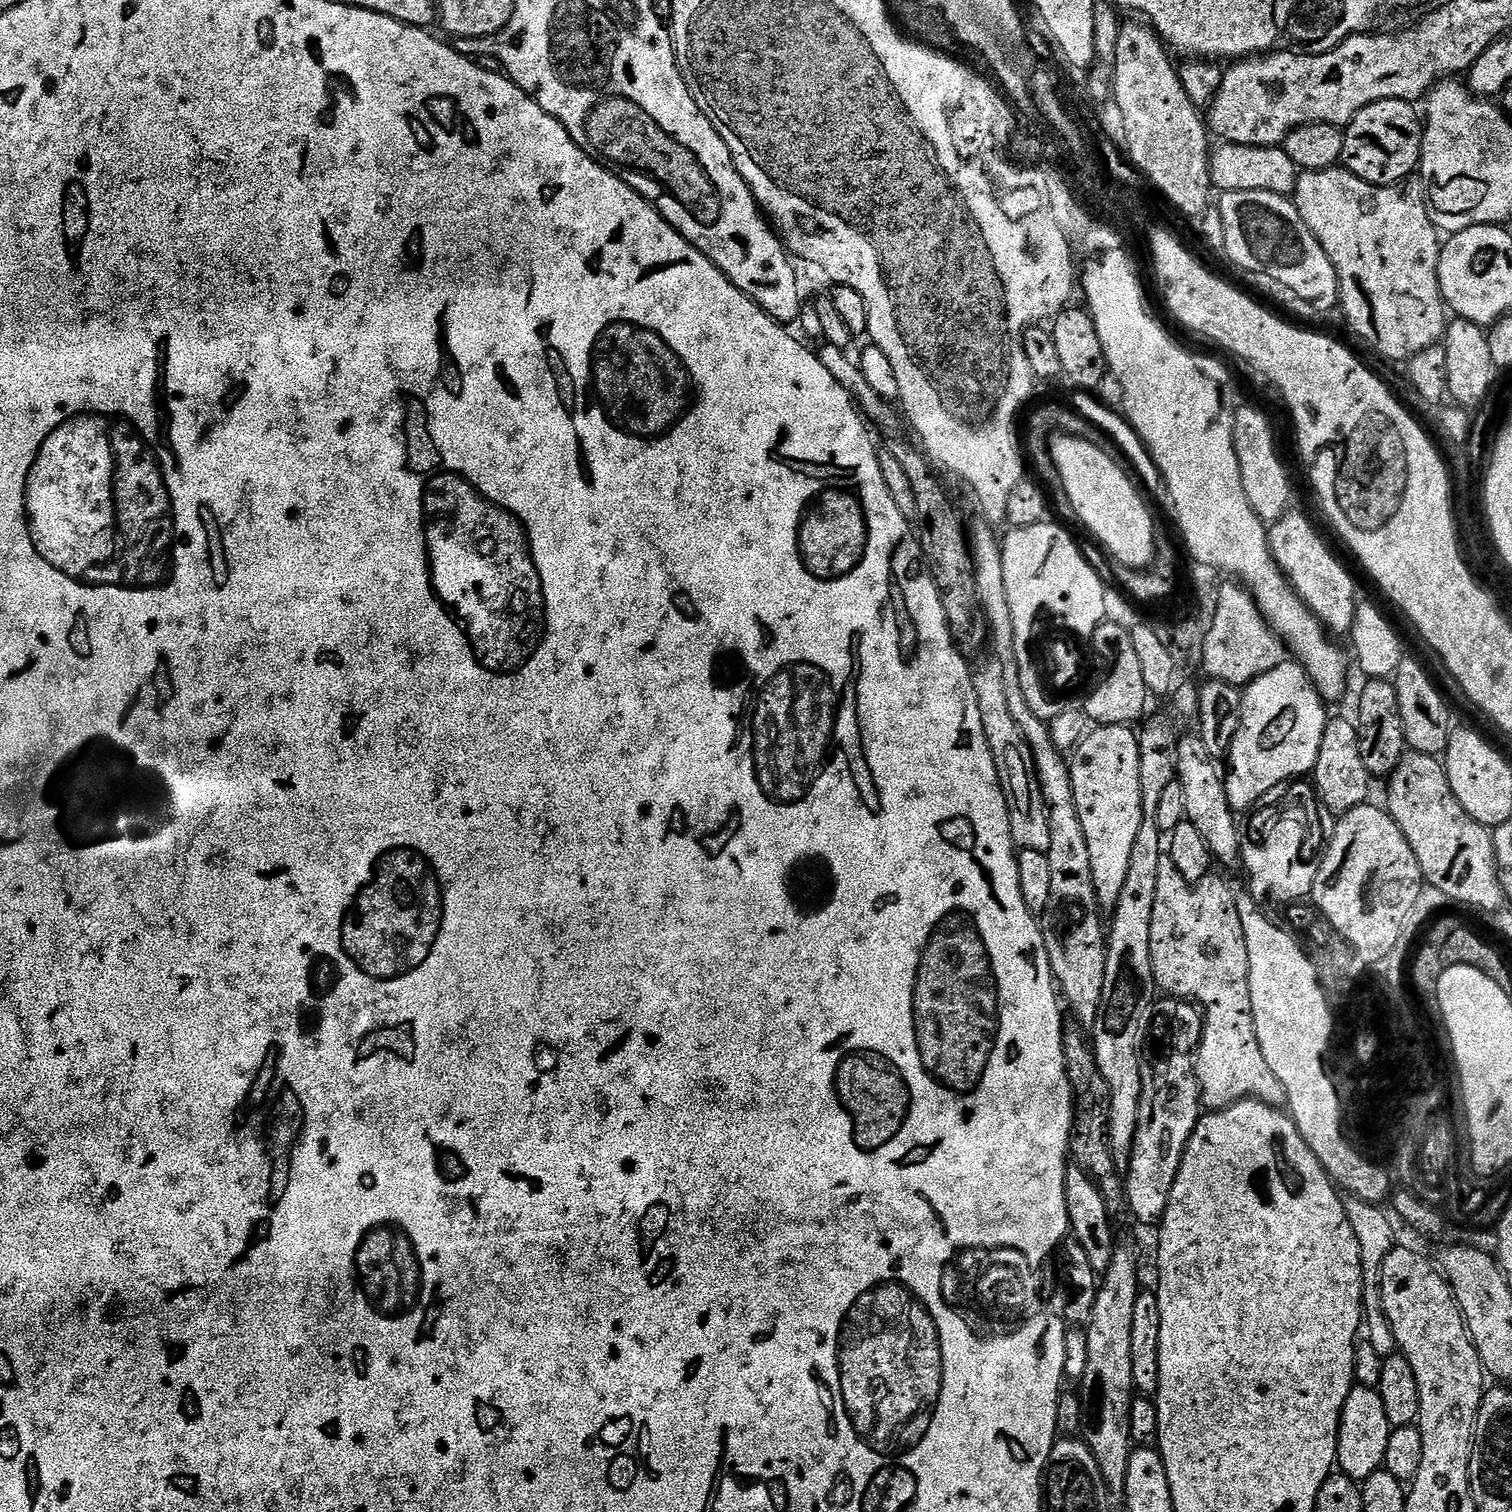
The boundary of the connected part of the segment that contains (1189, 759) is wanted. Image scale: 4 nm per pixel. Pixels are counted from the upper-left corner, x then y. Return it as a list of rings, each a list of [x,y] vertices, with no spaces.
[[[1199,734],[1179,737],[1175,779],[1184,795],[1183,815],[1198,829],[1198,834],[1206,838],[1206,846],[1212,851],[1213,857],[1219,863],[1221,861],[1230,866],[1240,856],[1240,828],[1236,825],[1237,813],[1228,801],[1224,778],[1221,765],[1208,753],[1206,742],[1202,742]]]

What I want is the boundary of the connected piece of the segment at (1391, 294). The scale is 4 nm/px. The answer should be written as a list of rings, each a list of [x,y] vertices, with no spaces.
[[[1337,166],[1327,168],[1321,172],[1301,171],[1296,178],[1294,203],[1298,214],[1302,218],[1302,222],[1306,222],[1306,226],[1314,234],[1314,238],[1318,238],[1322,250],[1326,250],[1326,254],[1334,266],[1336,277],[1340,283],[1339,307],[1342,309],[1342,312],[1344,308],[1344,316],[1348,319],[1349,326],[1352,327],[1366,343],[1373,344],[1386,359],[1407,362],[1411,360],[1412,357],[1417,356],[1422,350],[1437,347],[1437,345],[1443,341],[1446,329],[1446,319],[1444,320],[1446,305],[1444,303],[1444,295],[1440,292],[1440,283],[1438,282],[1438,274],[1436,273],[1442,247],[1442,240],[1438,235],[1438,229],[1432,225],[1432,219],[1428,213],[1428,205],[1423,195],[1421,195],[1419,191],[1403,192],[1402,189],[1403,187],[1400,186],[1371,184],[1362,178],[1358,178],[1352,172],[1348,171],[1347,168]]]

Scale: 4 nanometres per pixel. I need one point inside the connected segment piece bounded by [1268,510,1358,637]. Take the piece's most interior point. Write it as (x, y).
(1326, 588)

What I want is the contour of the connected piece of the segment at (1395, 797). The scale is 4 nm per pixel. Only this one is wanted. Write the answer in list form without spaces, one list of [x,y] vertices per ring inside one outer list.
[[[1411,750],[1405,751],[1400,764],[1387,777],[1386,783],[1388,783],[1386,810],[1402,830],[1406,842],[1410,842],[1410,850],[1414,850],[1414,858],[1418,858],[1425,883],[1429,887],[1442,891],[1449,901],[1453,903],[1456,901],[1487,914],[1493,914],[1505,907],[1504,891],[1497,876],[1492,832],[1474,818],[1470,818],[1466,810],[1462,810],[1462,802],[1458,802],[1458,798],[1454,798],[1454,790],[1450,790],[1450,782],[1443,763],[1434,756]]]

